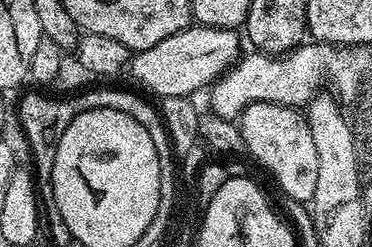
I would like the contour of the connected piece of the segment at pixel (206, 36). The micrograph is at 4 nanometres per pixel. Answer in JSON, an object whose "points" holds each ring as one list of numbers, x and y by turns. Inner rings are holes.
{"points":[[193,23,178,31,178,35,162,39,162,43,139,50,130,62,130,74,141,85,141,90,149,89,156,99,168,96,191,98,199,89,207,90,217,77,240,60,240,41,242,45,241,34,235,29,215,29]]}

